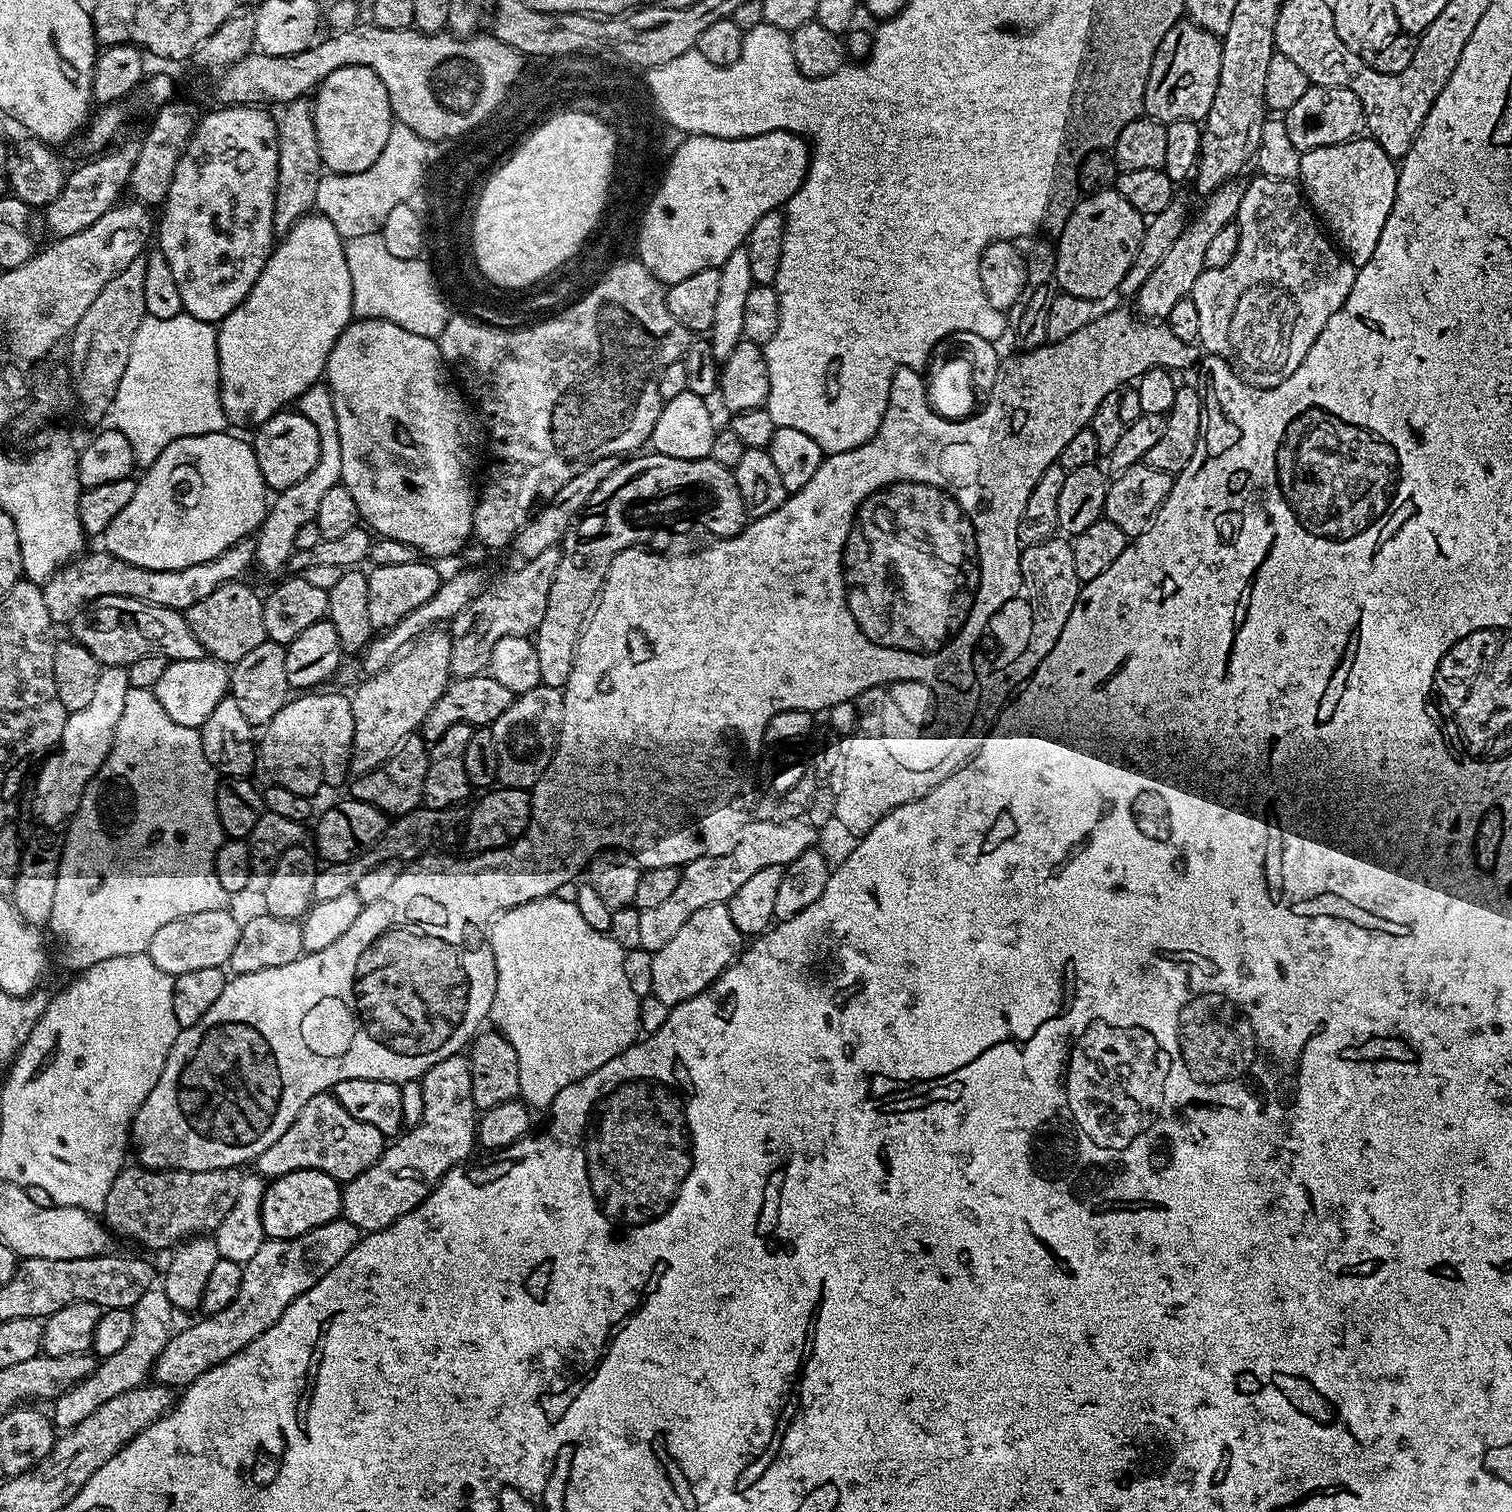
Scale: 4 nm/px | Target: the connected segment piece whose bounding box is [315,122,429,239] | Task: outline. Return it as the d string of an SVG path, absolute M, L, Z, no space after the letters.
M393 123L386 146L373 166L358 174L326 172L321 175L315 194L315 209L333 222L343 239L379 232L396 205L411 201L419 188L421 191L428 174L429 160L425 148L426 142L408 126Z

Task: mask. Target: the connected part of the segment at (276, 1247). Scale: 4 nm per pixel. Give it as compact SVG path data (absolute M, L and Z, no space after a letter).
M337 1218L289 1240L265 1239L264 1245L244 1264L242 1274L242 1290L238 1290L238 1298L226 1306L226 1310L218 1310L216 1316L204 1316L197 1324L189 1328L173 1331L171 1338L162 1346L162 1354L158 1354L156 1364L150 1376L155 1383L165 1384L173 1390L183 1390L193 1384L206 1370L226 1362L234 1354L242 1351L258 1334L270 1330L278 1318L282 1318L282 1310L301 1296L310 1286L314 1286L354 1246L359 1242L362 1233L354 1222Z

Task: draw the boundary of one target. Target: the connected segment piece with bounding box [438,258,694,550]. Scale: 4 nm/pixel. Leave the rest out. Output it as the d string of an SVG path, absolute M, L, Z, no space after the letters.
M621 259L612 265L609 272L608 279L603 280L604 284L596 289L596 292L587 294L579 308L572 309L572 312L568 312L563 320L545 324L541 328L536 328L536 331L520 332L516 336L505 335L505 332L496 328L477 327L475 320L467 314L459 314L460 316L452 314L446 322L446 328L440 334L438 343L444 363L448 365L449 369L454 370L458 380L458 375L460 375L459 383L466 389L467 395L473 401L476 399L480 403L481 413L479 412L479 415L482 417L487 439L488 436L492 439L492 469L488 472L488 481L485 482L484 488L482 484L472 523L472 535L475 543L485 550L504 548L507 544L509 547L520 533L520 529L526 527L528 521L532 519L534 513L543 508L550 498L554 498L554 494L558 494L558 490L562 490L562 486L566 486L566 482L570 482L570 478L574 478L574 474L581 472L586 465L611 456L627 457L629 454L643 449L640 447L643 444L647 445L652 439L654 422L658 422L658 414L662 407L662 401L657 395L660 375L666 370L666 366L683 361L694 336L686 326L682 326L682 322L678 322L678 318L674 318L674 314L670 314L670 306L666 306L664 301L665 285L661 284L658 278L654 278L654 274L650 274L650 270L646 270L646 266L640 263L639 259Z

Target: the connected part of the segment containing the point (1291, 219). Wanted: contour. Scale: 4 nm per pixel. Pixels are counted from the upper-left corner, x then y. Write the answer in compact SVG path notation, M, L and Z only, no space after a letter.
M1254 176L1252 181L1247 181L1235 219L1240 226L1238 254L1226 266L1205 268L1198 282L1194 282L1190 299L1198 306L1199 343L1203 351L1221 356L1248 384L1273 388L1286 382L1302 366L1302 358L1310 354L1310 346L1322 334L1322 326L1338 314L1354 286L1357 265L1351 264L1326 235L1296 180Z

